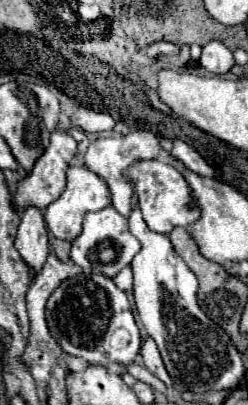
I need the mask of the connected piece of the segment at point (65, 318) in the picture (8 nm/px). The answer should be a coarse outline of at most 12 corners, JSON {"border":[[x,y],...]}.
{"border":[[101,273],[65,279],[45,319],[61,349],[131,365],[141,333]]}

